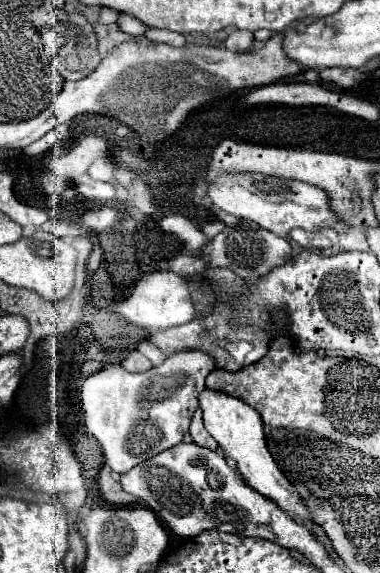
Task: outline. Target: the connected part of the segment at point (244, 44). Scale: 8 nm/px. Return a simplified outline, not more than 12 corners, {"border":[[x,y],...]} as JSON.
{"border":[[234,31],[226,39],[230,51],[248,51],[254,33]]}

